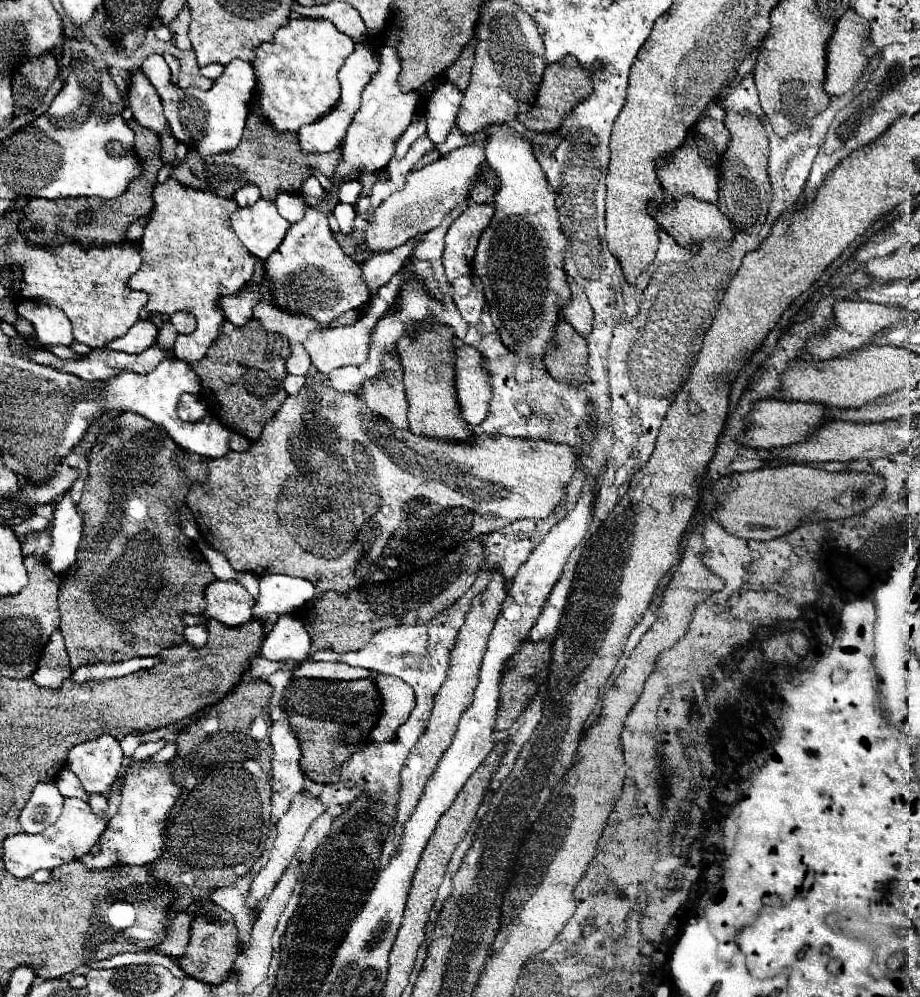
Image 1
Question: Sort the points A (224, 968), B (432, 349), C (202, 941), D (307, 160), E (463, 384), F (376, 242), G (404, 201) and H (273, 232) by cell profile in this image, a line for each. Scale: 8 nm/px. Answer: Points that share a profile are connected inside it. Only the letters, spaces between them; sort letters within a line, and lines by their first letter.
A C
B
D
E
F G
H

